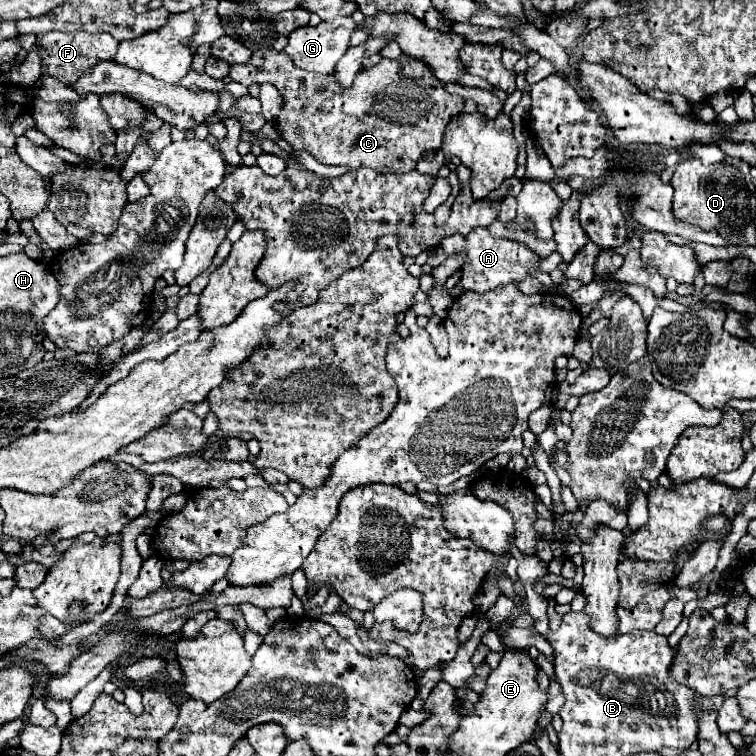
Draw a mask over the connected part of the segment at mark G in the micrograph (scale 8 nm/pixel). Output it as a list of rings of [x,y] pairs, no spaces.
[[[338,17],[334,21],[322,21],[316,27],[312,27],[312,25],[298,27],[290,33],[284,53],[288,53],[292,57],[292,61],[298,69],[324,73],[324,75],[334,73],[336,63],[346,53],[346,49],[350,47],[350,35],[354,29],[356,29],[356,23],[352,17]]]

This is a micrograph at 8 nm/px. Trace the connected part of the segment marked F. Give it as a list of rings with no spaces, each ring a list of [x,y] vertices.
[[[50,31],[50,33],[40,33],[38,43],[44,47],[44,51],[42,51],[42,71],[56,77],[58,81],[62,81],[66,85],[74,83],[82,73],[92,71],[92,67],[98,61],[112,59],[116,55],[116,47],[118,47],[118,41],[114,37],[110,37],[108,33],[88,35],[88,33]]]

